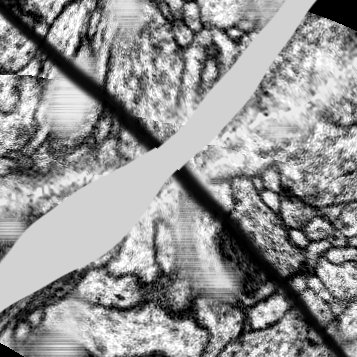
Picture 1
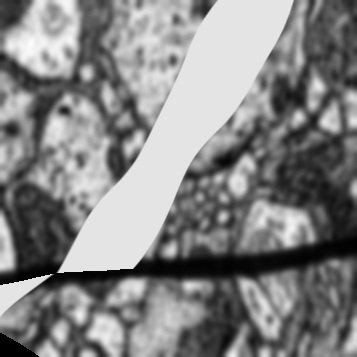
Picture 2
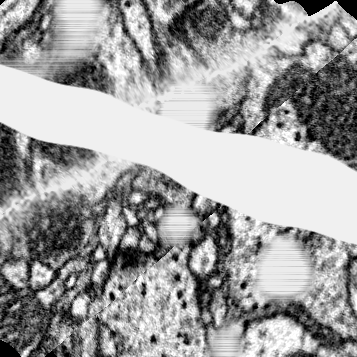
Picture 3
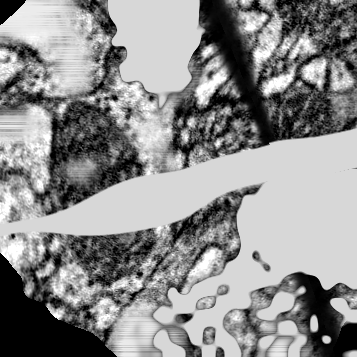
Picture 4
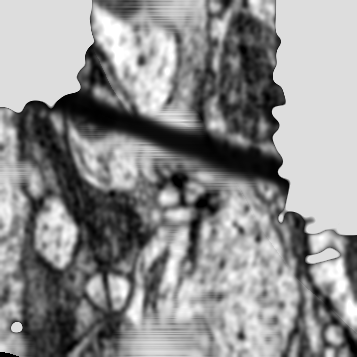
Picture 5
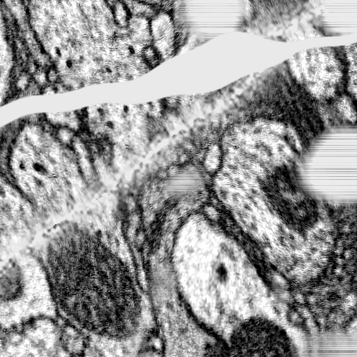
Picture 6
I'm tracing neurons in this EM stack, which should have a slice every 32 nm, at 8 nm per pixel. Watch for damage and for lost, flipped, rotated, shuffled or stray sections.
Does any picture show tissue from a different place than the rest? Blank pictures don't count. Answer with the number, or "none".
1

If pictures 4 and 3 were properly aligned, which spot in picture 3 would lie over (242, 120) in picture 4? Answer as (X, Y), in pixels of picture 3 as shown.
(143, 231)

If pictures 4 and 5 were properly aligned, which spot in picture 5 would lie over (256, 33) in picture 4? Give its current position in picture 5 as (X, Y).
(177, 303)

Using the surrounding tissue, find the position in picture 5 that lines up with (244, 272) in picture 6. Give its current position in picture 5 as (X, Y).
(120, 64)

